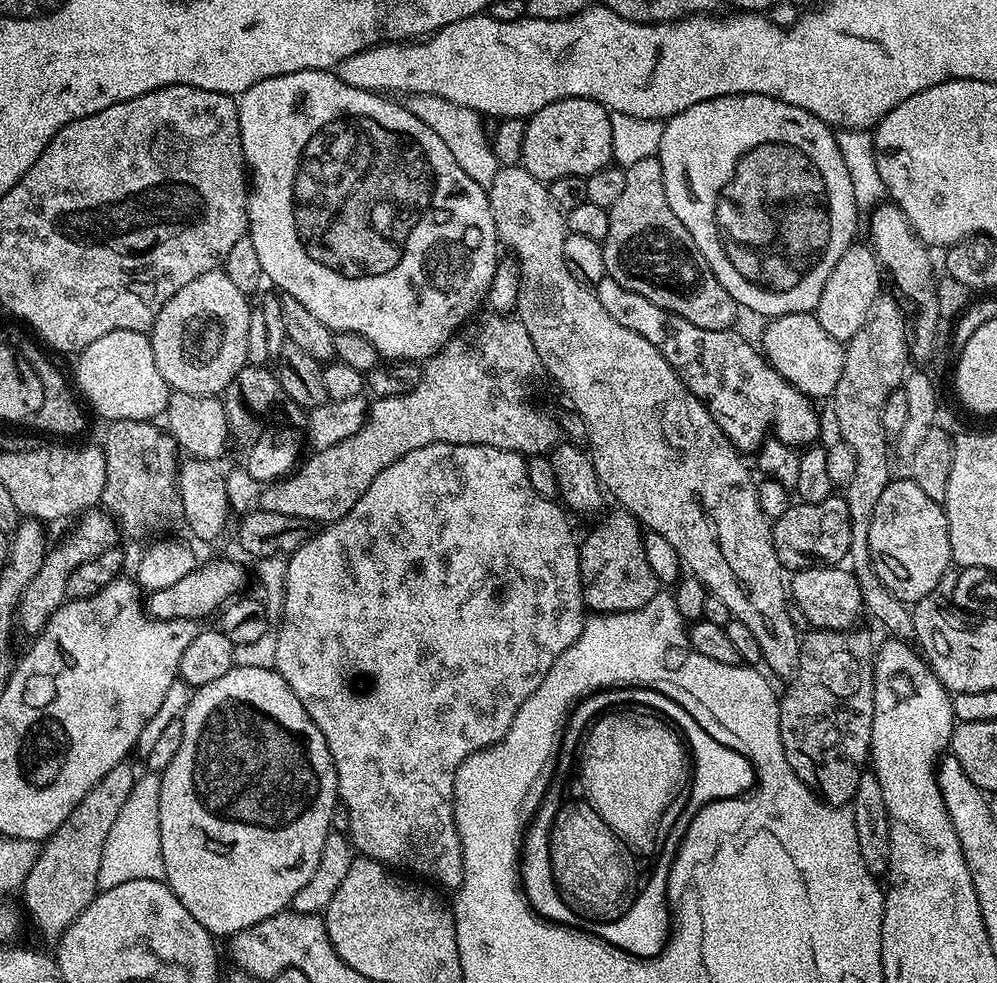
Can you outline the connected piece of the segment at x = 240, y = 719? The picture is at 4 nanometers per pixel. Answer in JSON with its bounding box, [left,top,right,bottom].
[158,666,338,938]

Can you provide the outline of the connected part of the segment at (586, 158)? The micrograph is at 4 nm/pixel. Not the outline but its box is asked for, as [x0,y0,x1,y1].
[520,96,613,182]

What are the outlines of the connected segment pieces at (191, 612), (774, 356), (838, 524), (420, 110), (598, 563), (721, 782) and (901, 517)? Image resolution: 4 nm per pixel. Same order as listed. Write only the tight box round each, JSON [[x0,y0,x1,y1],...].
[[146,560,250,621],[762,312,845,398],[772,494,851,570],[406,95,502,186],[580,510,658,614],[522,686,756,958],[868,478,953,602]]

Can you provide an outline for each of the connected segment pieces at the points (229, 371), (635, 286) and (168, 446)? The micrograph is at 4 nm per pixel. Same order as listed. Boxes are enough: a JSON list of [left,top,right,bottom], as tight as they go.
[[150,270,253,397],[603,155,738,331],[100,419,184,538]]

